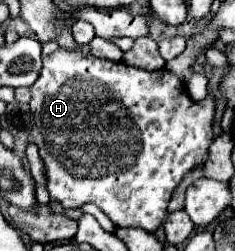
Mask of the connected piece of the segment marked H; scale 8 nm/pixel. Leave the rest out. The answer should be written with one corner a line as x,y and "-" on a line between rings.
59,48
57,52
43,56
43,70
41,76
37,78
37,82
31,86
31,132
29,132
29,140
35,142
39,146
39,154
41,160
45,162
45,174
47,174
47,190
51,194
51,200
59,200
65,208
79,208
85,202
93,202
97,204
107,216
109,220
113,220
113,224
117,226
137,226
143,228
147,232
155,232
165,216
167,216
167,204
171,200
173,190
179,186
181,178
195,168
197,164
203,164
207,160
207,148
213,140
213,128
211,128
211,120
213,120
213,108
215,102
211,96
207,96
203,102
193,102
187,94
185,84
173,76
171,72
167,72
165,68
159,72
147,72
147,70
137,70
137,68
129,68
121,62
109,62
105,58
95,58
91,54
81,54
81,48
69,52

